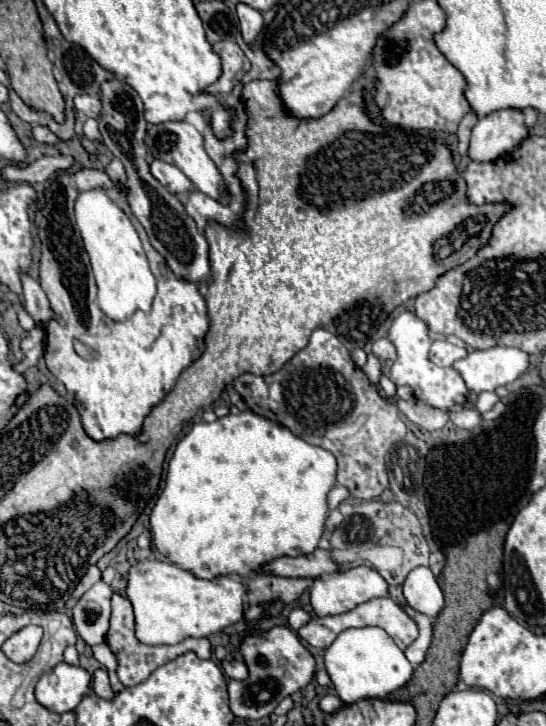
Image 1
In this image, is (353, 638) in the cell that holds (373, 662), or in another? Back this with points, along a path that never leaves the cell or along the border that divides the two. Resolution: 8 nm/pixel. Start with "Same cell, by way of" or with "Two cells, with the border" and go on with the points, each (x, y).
Same cell, by way of (367, 649)

